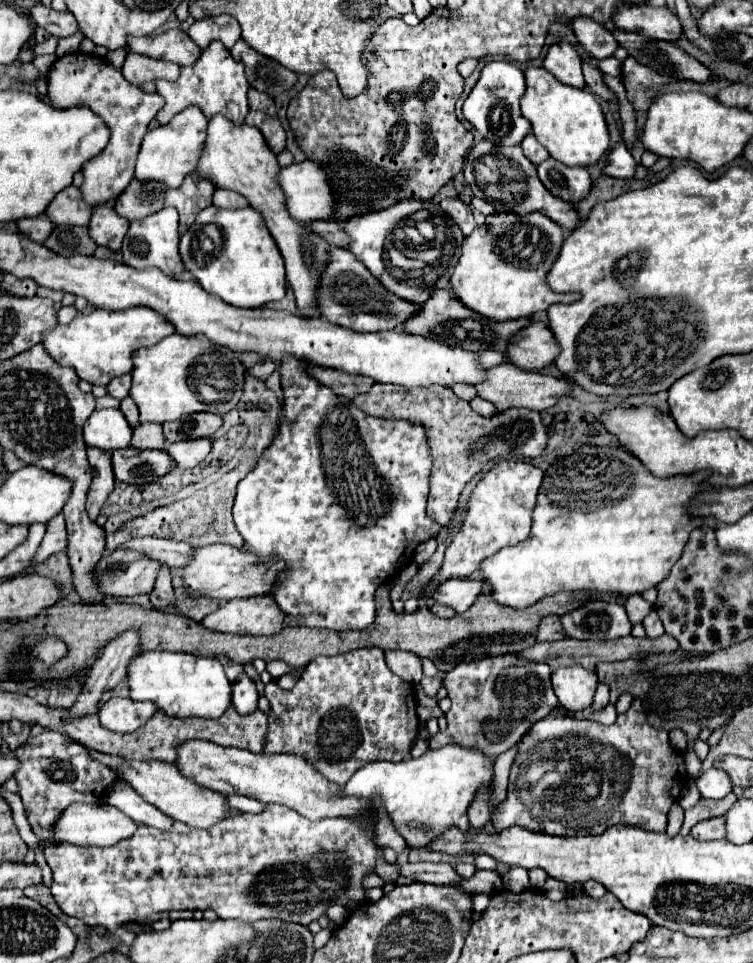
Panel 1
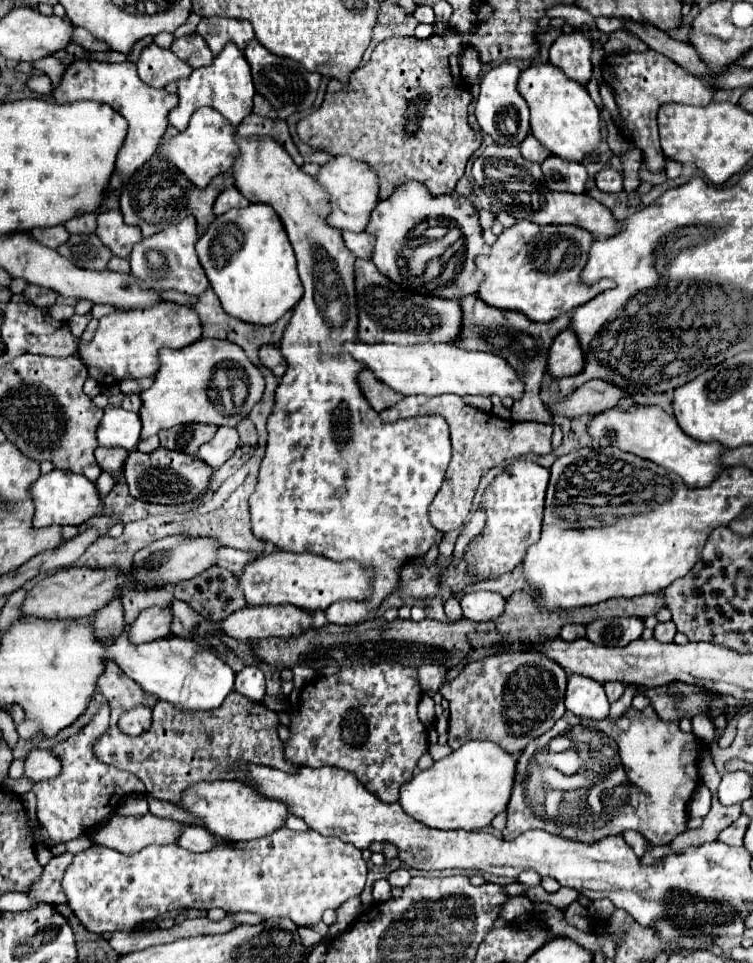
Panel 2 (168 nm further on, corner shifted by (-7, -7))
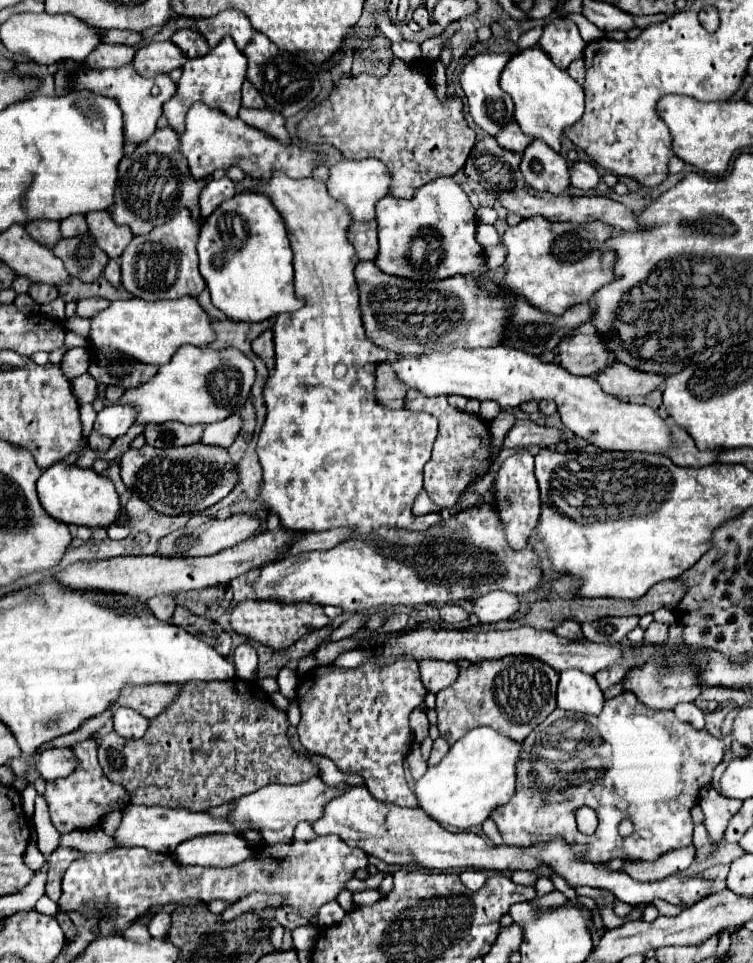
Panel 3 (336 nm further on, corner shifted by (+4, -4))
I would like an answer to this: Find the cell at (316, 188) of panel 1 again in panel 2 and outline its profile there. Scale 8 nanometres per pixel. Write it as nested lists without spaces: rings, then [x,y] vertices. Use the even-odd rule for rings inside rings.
[[[343,155],[343,157],[333,157],[325,165],[321,165],[315,179],[323,189],[327,189],[329,195],[331,211],[327,215],[327,225],[343,231],[363,231],[373,207],[379,201],[377,197],[379,185],[377,185],[375,171],[371,171],[365,163]]]

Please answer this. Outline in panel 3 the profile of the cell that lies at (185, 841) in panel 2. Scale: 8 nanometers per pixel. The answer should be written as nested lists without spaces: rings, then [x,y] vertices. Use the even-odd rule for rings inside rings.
[[[200,836],[186,840],[174,850],[178,864],[198,864],[206,868],[228,868],[254,856],[254,848],[240,836]]]

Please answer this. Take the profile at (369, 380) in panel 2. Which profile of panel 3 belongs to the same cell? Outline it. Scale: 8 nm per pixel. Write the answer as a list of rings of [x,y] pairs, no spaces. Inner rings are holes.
[[[382,362],[376,370],[376,396],[388,408],[404,408],[404,396],[408,392],[406,384],[400,384],[396,376],[392,376],[392,368],[388,362]]]

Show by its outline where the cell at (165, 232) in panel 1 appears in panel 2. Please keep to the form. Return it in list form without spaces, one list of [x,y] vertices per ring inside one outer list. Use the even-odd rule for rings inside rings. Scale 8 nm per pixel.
[[[185,217],[177,225],[169,225],[167,229],[141,239],[133,251],[131,251],[131,273],[143,281],[145,287],[157,289],[157,291],[167,291],[167,289],[177,289],[181,293],[189,295],[199,295],[209,287],[209,281],[205,277],[203,267],[199,265],[199,259],[195,255],[195,241],[197,241],[197,231],[195,231],[195,219]]]

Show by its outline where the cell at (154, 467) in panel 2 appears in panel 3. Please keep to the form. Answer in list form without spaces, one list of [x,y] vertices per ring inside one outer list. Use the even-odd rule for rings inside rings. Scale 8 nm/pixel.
[[[190,444],[188,448],[152,448],[142,446],[140,450],[128,450],[120,458],[122,480],[132,494],[140,496],[160,514],[186,514],[202,512],[232,492],[240,476],[226,448]]]

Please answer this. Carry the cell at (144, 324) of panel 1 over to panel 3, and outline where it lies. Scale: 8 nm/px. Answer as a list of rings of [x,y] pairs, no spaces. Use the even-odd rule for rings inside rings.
[[[194,296],[158,302],[146,302],[140,298],[116,300],[92,318],[90,332],[90,344],[96,350],[118,350],[144,364],[154,366],[166,364],[184,344],[208,346],[212,340],[212,320]]]

